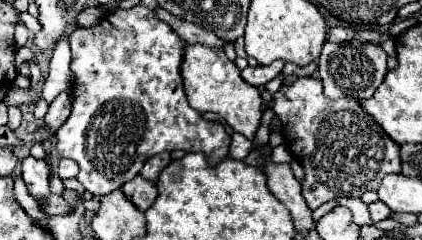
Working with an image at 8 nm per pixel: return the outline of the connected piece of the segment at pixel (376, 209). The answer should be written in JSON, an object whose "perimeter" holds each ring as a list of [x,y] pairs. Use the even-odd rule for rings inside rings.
{"perimeter":[[[374,201],[374,203],[370,203],[370,205],[368,205],[368,211],[370,211],[370,217],[372,217],[374,223],[378,223],[378,221],[382,221],[382,219],[388,219],[390,213],[392,213],[382,201]]]}

